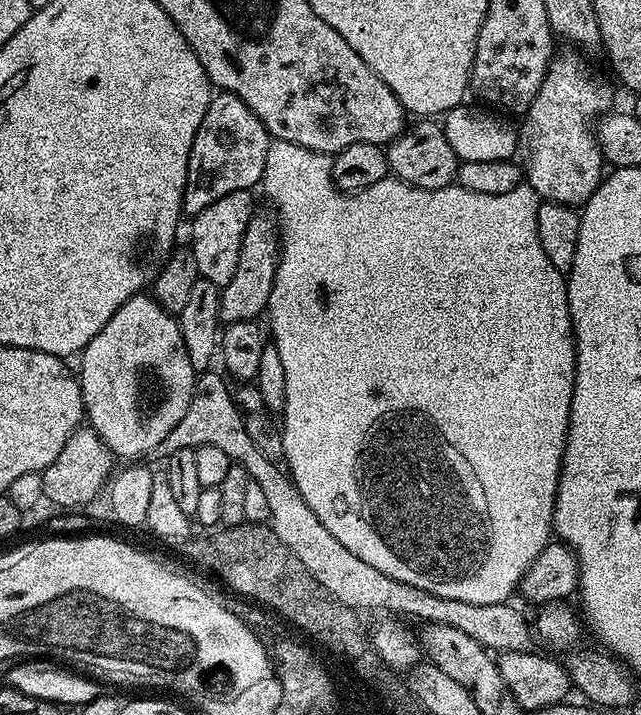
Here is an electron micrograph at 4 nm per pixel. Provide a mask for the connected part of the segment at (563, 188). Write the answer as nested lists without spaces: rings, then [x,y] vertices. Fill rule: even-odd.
[[[557,55],[548,65],[548,73],[544,75],[542,86],[538,86],[538,94],[532,99],[530,106],[524,109],[524,121],[518,124],[518,160],[526,183],[541,201],[583,206],[594,195],[605,171],[606,161],[596,143],[592,123],[598,114],[607,113],[613,107],[611,104],[611,90],[602,81],[595,80],[591,70],[578,57]]]

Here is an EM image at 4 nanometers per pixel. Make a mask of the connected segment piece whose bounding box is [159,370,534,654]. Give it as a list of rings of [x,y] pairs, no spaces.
[[[204,370],[197,375],[190,406],[186,414],[182,414],[178,426],[174,426],[174,430],[166,434],[159,447],[161,453],[218,446],[218,450],[224,451],[231,458],[233,465],[246,470],[255,491],[256,488],[260,491],[260,496],[268,507],[266,520],[274,534],[278,534],[278,538],[282,538],[282,542],[286,542],[286,546],[290,546],[290,550],[298,554],[298,562],[302,562],[302,566],[310,570],[312,577],[347,608],[377,608],[384,612],[380,614],[401,612],[404,616],[417,616],[420,622],[454,626],[454,630],[462,630],[462,634],[474,638],[474,642],[478,642],[492,654],[527,652],[533,647],[534,633],[529,617],[526,618],[518,609],[511,608],[511,603],[474,606],[470,602],[438,598],[426,590],[418,590],[416,586],[406,586],[390,578],[390,574],[374,570],[374,566],[370,566],[370,562],[362,562],[358,554],[350,554],[350,550],[346,550],[346,546],[342,546],[342,542],[338,542],[338,538],[334,538],[334,534],[330,534],[330,530],[322,526],[318,514],[310,510],[310,506],[293,484],[291,475],[281,465],[271,464],[269,460],[262,458],[258,446],[254,446],[250,434],[246,434],[246,422],[242,422],[233,389],[228,389],[229,381],[219,371],[212,371]]]

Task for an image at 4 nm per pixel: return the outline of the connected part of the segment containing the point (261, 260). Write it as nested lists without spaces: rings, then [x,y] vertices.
[[[260,214],[253,215],[252,221],[246,226],[246,234],[242,234],[242,250],[238,254],[238,267],[234,269],[234,278],[230,278],[228,284],[220,288],[220,318],[224,324],[234,322],[246,322],[263,317],[268,311],[270,302],[270,290],[274,288],[274,274],[278,259],[278,236],[274,231],[274,224]]]

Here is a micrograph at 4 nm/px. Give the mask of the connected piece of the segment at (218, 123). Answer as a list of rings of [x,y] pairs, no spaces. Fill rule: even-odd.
[[[229,92],[213,95],[188,155],[183,213],[194,218],[226,194],[249,191],[254,185],[257,187],[263,181],[271,141],[272,137],[261,120],[244,100]]]

